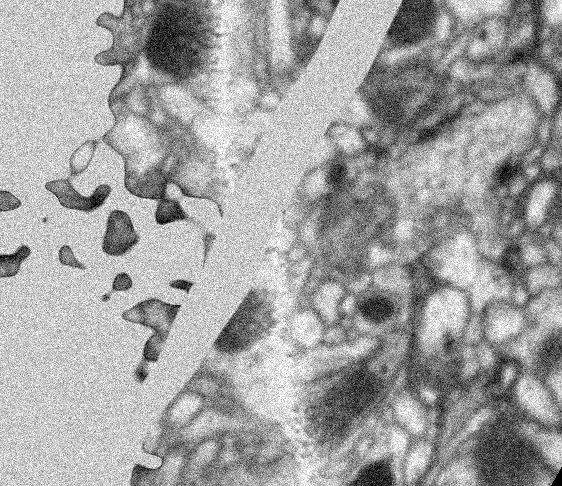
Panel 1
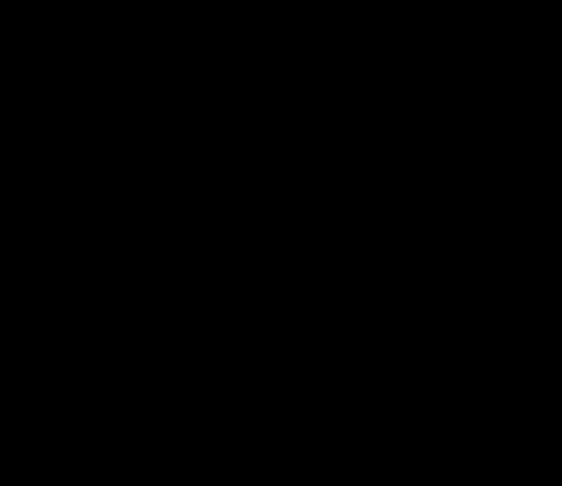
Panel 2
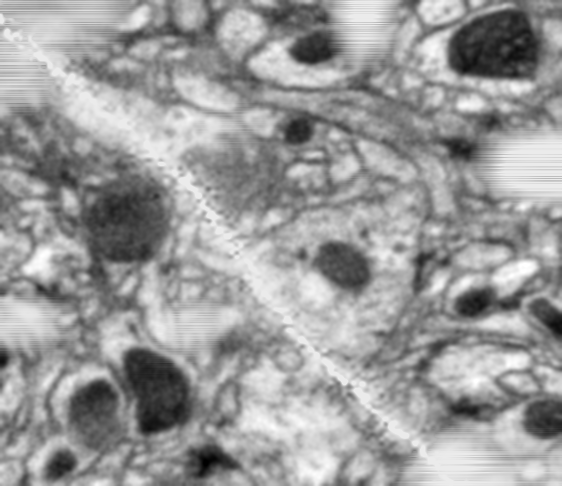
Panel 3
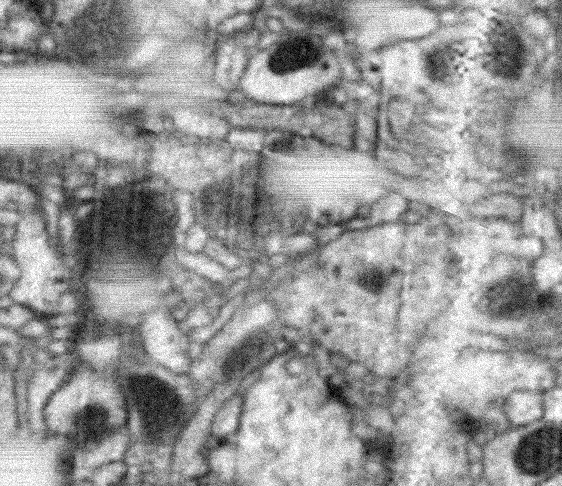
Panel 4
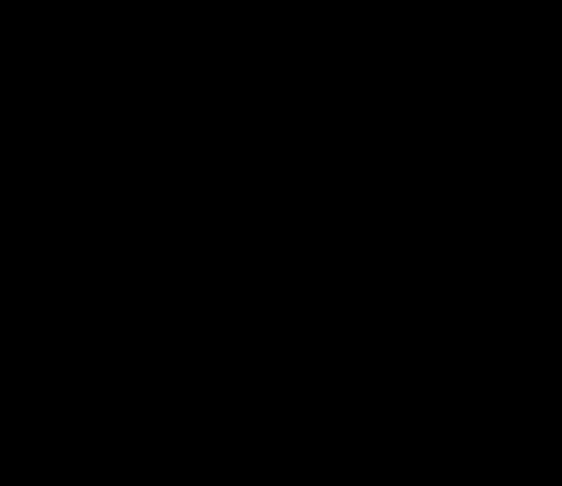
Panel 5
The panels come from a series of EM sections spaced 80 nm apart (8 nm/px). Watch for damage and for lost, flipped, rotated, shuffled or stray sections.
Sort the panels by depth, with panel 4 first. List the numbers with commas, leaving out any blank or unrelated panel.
4, 3, 1

